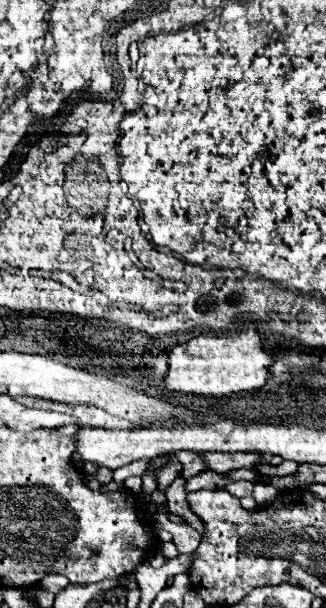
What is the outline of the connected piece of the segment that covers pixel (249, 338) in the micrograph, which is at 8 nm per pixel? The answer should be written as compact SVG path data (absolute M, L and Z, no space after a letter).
M250 325L238 329L232 335L192 337L190 341L176 345L168 353L168 365L170 367L164 377L166 389L180 393L226 397L240 391L260 389L268 379L268 367L272 365L272 359L264 351L256 327Z

